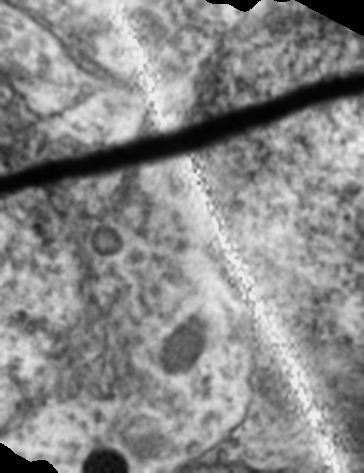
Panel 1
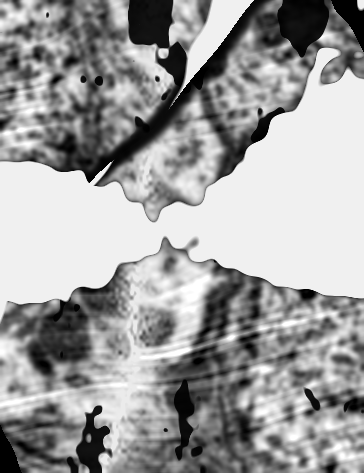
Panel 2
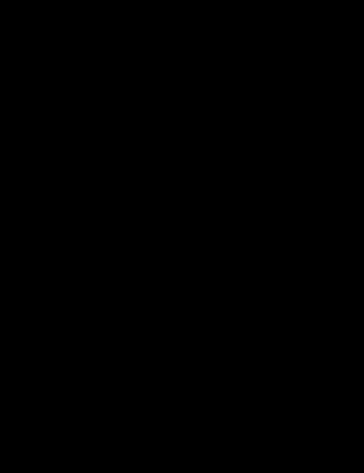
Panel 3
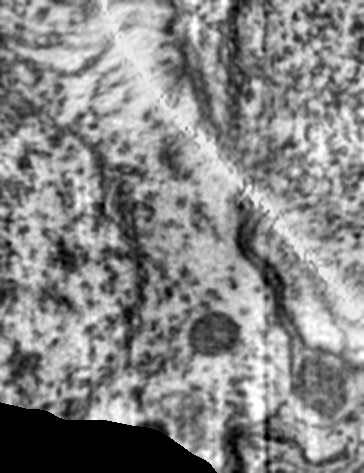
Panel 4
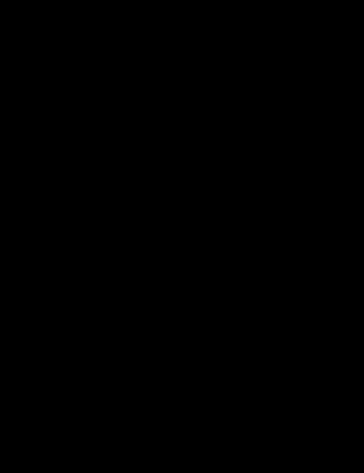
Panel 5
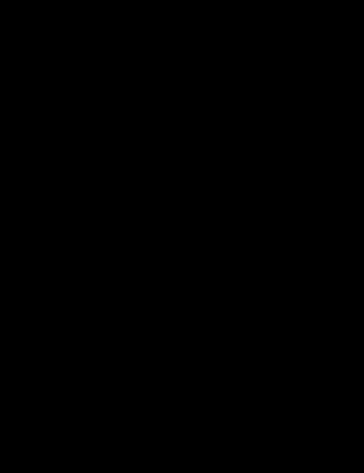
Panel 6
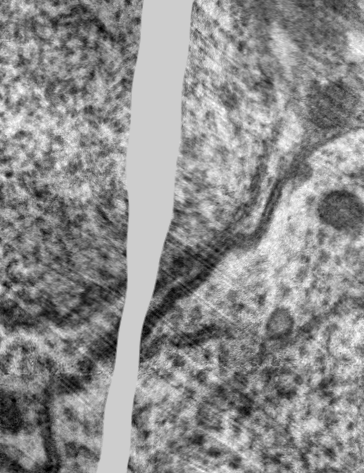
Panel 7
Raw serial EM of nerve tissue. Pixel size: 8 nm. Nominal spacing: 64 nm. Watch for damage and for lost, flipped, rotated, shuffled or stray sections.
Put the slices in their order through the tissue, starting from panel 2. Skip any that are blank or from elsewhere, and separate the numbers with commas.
2, 1, 7, 4

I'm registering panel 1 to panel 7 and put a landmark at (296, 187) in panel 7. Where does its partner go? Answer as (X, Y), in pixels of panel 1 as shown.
(228, 318)

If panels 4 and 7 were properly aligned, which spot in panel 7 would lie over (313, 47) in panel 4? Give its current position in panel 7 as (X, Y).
(8, 229)

